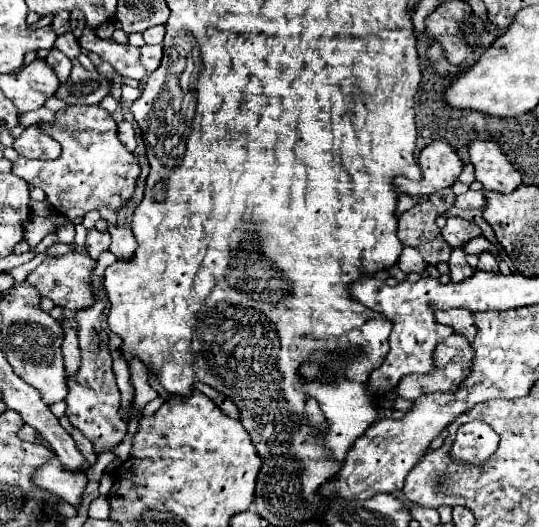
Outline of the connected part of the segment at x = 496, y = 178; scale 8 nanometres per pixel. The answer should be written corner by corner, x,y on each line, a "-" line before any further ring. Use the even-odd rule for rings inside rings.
473,141
469,145
469,155
475,167
475,177
485,189
511,193
521,185
521,173
511,165
497,143

